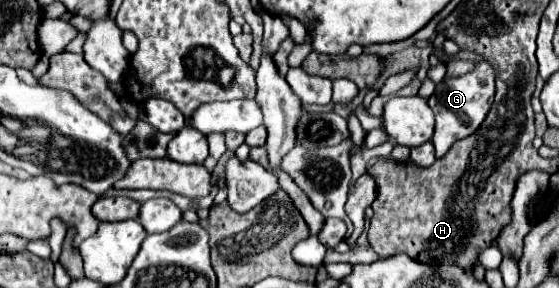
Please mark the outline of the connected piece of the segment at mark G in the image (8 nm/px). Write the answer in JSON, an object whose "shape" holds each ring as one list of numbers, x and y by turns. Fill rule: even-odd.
{"shape":[[461,51,459,57,473,61,475,69,457,79,443,79,443,83,439,83,435,93,429,97,429,105,435,113,435,135,431,141,435,145,437,157,443,157,455,141,459,141,479,129,479,125,483,123,483,119,487,117,487,113,491,109,493,95,495,95,495,71,491,71,491,65,487,65,481,57,477,57,475,53,469,53,469,51]]}

